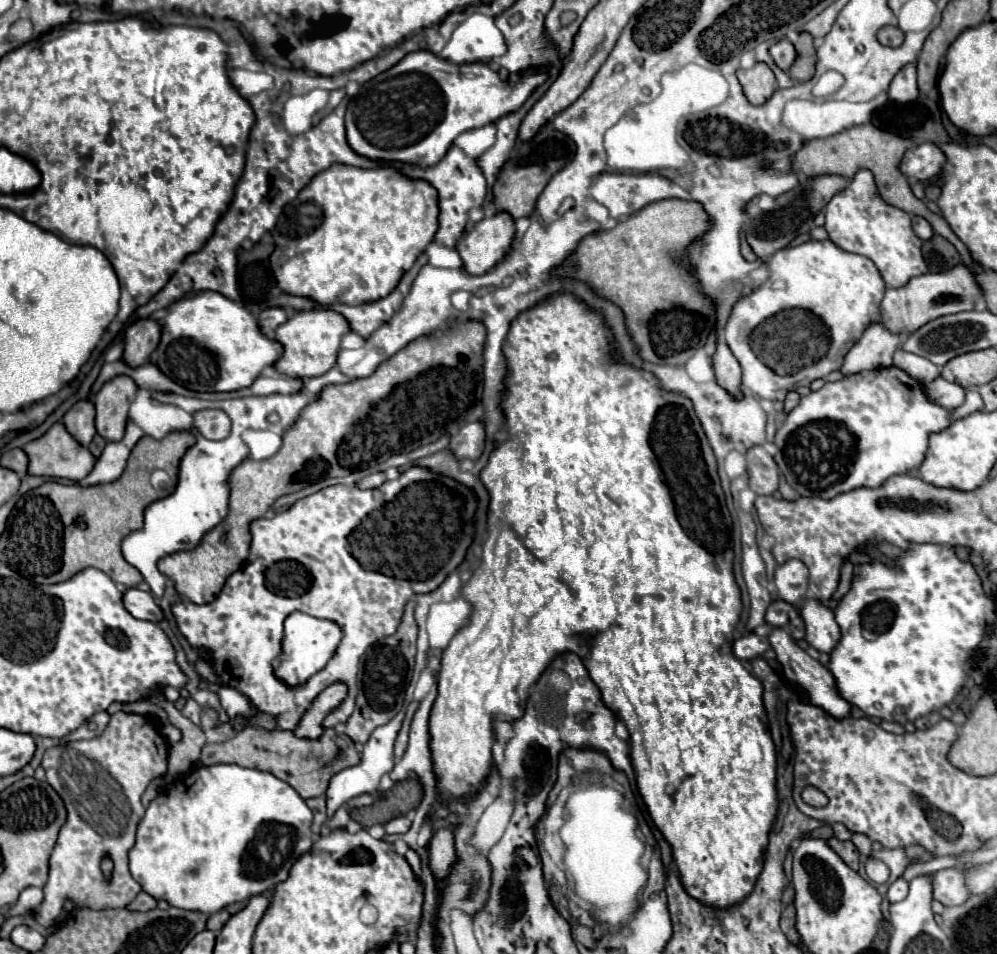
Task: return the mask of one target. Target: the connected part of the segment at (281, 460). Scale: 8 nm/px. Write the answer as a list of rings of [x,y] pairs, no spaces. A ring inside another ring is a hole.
[[[457,321],[451,323],[439,335],[435,333],[411,341],[399,353],[389,357],[389,361],[383,361],[369,377],[341,385],[327,385],[319,393],[319,397],[301,411],[293,427],[283,433],[283,445],[273,457],[261,461],[245,459],[231,471],[229,475],[231,495],[227,517],[217,527],[213,527],[195,549],[177,551],[161,557],[161,561],[157,563],[159,571],[173,581],[181,597],[199,605],[213,601],[223,589],[225,579],[233,571],[237,571],[247,559],[251,545],[249,523],[253,519],[263,517],[279,497],[301,491],[303,487],[327,477],[341,477],[375,467],[387,461],[387,457],[393,453],[409,453],[417,447],[429,445],[441,437],[441,429],[447,431],[451,423],[467,417],[467,411],[473,409],[483,395],[483,377],[485,377],[481,357],[483,347],[485,347],[485,325],[481,325],[481,321]]]

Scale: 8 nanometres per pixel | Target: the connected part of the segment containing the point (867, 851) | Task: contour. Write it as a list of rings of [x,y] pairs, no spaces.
[[[853,835],[853,839],[851,839],[853,843],[855,843],[855,847],[859,849],[859,853],[863,855],[863,857],[869,857],[873,851],[871,851],[871,841],[865,837],[865,835]]]

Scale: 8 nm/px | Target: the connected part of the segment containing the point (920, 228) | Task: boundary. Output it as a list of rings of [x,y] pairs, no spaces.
[[[911,215],[911,225],[913,225],[913,231],[919,239],[931,239],[933,237],[933,227],[925,217]]]

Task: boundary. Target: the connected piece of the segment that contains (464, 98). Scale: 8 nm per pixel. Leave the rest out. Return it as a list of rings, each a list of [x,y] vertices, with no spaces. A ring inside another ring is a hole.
[[[427,49],[409,53],[395,67],[361,85],[345,117],[347,141],[355,153],[369,159],[435,165],[459,133],[495,123],[505,113],[519,109],[529,93],[547,79],[547,71],[545,65],[545,73],[521,73],[511,83],[487,63],[455,65]]]

